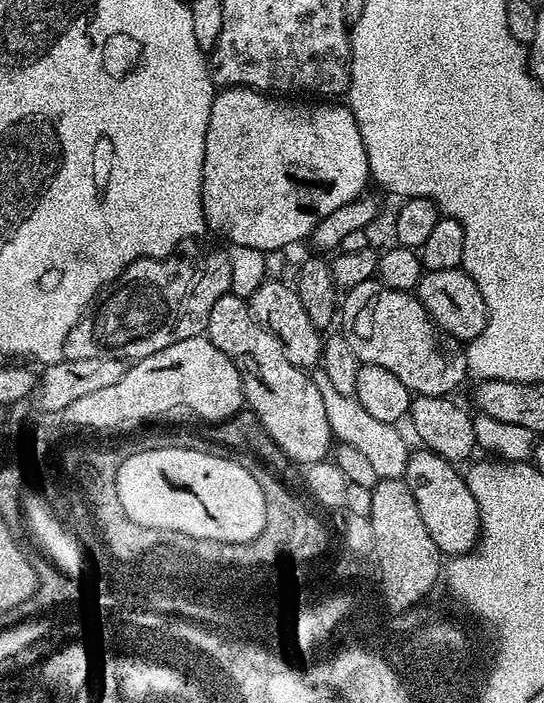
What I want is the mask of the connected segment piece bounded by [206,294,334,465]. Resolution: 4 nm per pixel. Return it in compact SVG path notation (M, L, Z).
M231 294L218 298L218 302L214 302L214 306L210 309L210 322L206 335L210 343L218 346L218 350L222 350L222 354L226 354L226 358L234 362L242 378L247 407L255 412L262 426L266 426L270 438L278 442L280 449L297 464L310 465L319 460L329 459L328 451L331 450L332 444L334 445L334 437L330 421L326 418L321 391L315 386L311 375L305 369L295 368L290 358L286 358L280 339L267 332L262 326L258 326L258 322L254 322L248 309L247 299Z

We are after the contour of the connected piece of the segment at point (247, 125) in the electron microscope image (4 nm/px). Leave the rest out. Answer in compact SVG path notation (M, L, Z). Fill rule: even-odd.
M225 88L217 91L214 102L210 106L210 122L206 130L206 158L202 166L202 206L204 222L220 236L229 236L229 241L238 246L250 246L254 250L271 254L287 244L296 244L299 240L307 241L311 237L314 226L326 214L334 214L338 206L346 202L354 202L365 195L367 184L370 184L366 146L362 146L362 134L356 125L352 109L340 102L312 102L316 104L291 104L291 99L277 98L275 95L258 92L255 88Z

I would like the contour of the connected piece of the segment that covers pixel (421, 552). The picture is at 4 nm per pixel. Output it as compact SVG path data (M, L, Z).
M403 478L399 480L379 480L372 489L372 501L370 502L370 514L368 520L373 527L374 532L374 544L373 553L379 558L380 564L383 569L383 585L384 592L387 592L388 600L391 601L395 608L404 608L404 605L408 605L416 600L416 597L422 594L429 594L433 591L432 587L436 584L436 579L441 579L442 576L442 553L440 547L434 542L434 538L430 538L430 530L426 530L426 522L422 522L422 514L418 514L418 502L414 502L414 494L410 494L410 486L405 482Z

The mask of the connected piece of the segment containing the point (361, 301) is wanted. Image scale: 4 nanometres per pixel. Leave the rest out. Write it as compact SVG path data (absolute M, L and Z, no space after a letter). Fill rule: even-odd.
M378 278L359 282L343 293L338 308L338 324L344 327L341 328L342 335L350 342L350 350L354 350L361 364L383 366L390 370L390 374L396 375L402 381L402 386L415 395L451 397L452 391L468 376L465 345L440 331L415 294L394 290Z

